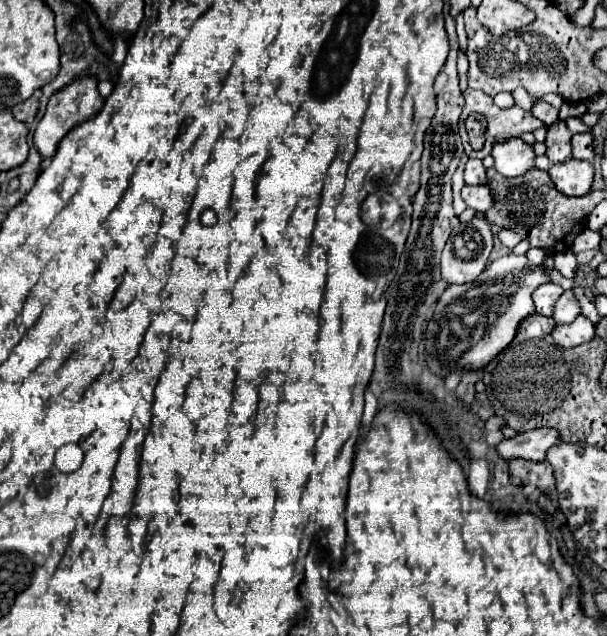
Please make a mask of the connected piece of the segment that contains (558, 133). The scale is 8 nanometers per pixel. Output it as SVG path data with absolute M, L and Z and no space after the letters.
M560 121L556 127L550 127L546 133L546 157L552 163L562 163L570 159L570 137L572 133L566 129L564 121Z

